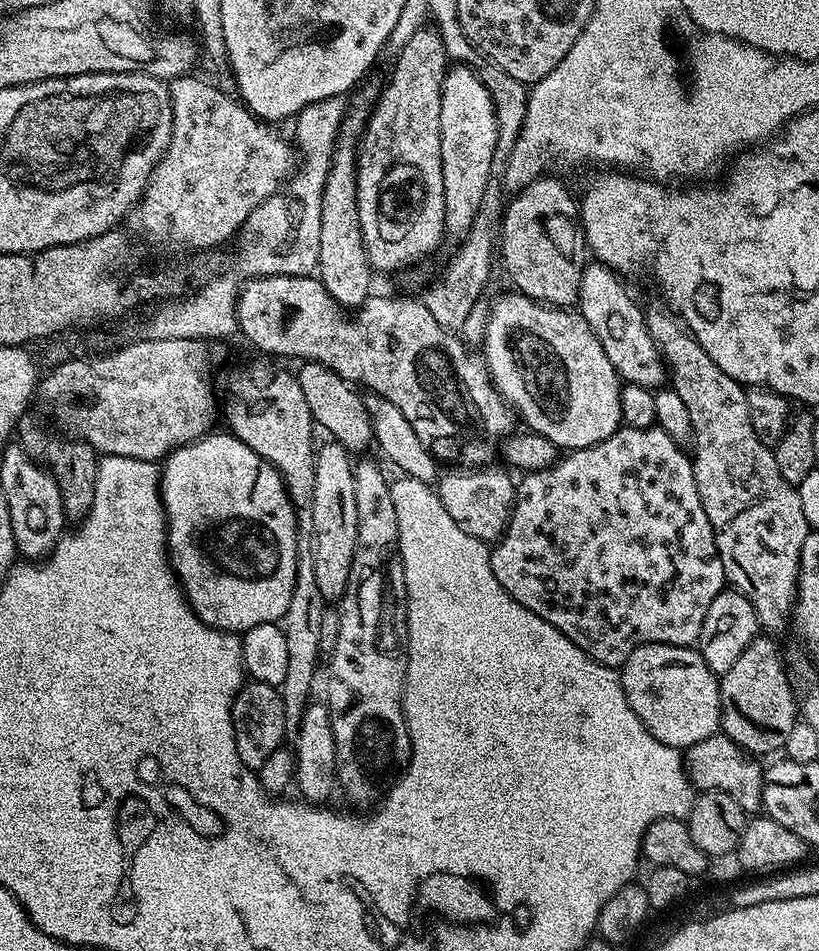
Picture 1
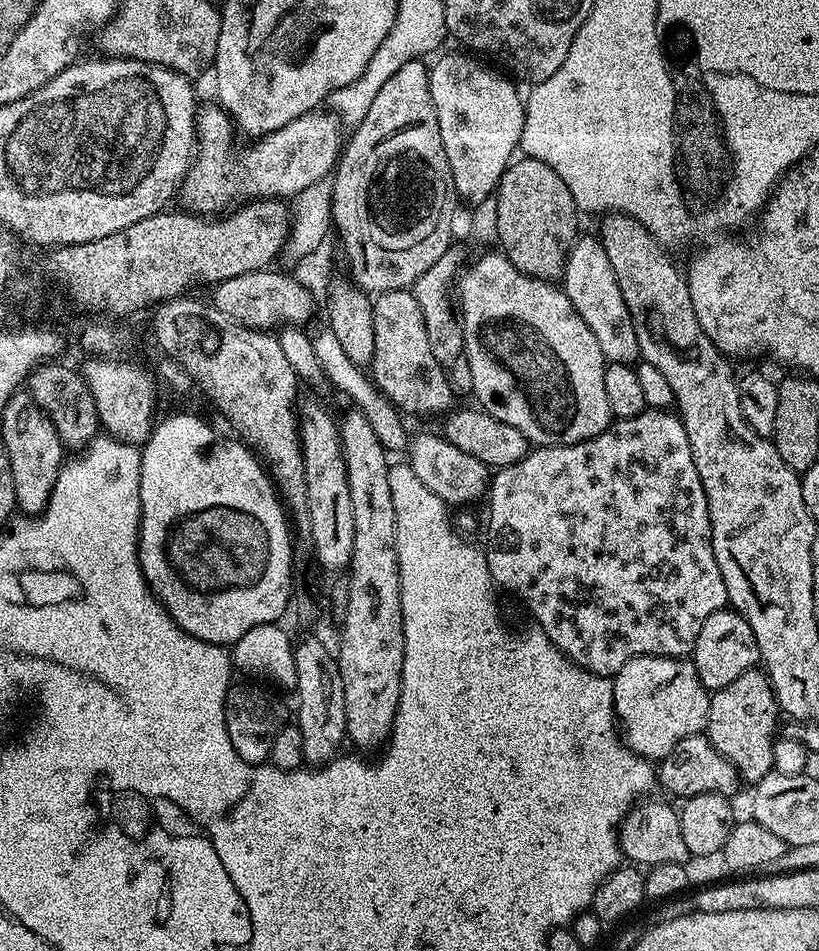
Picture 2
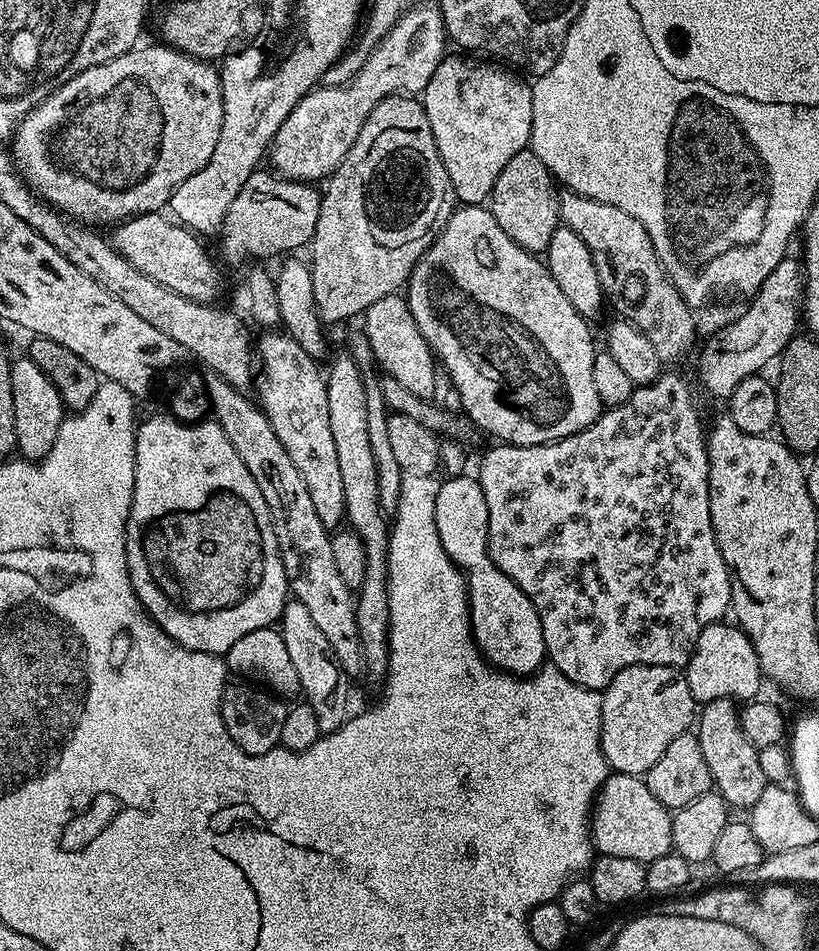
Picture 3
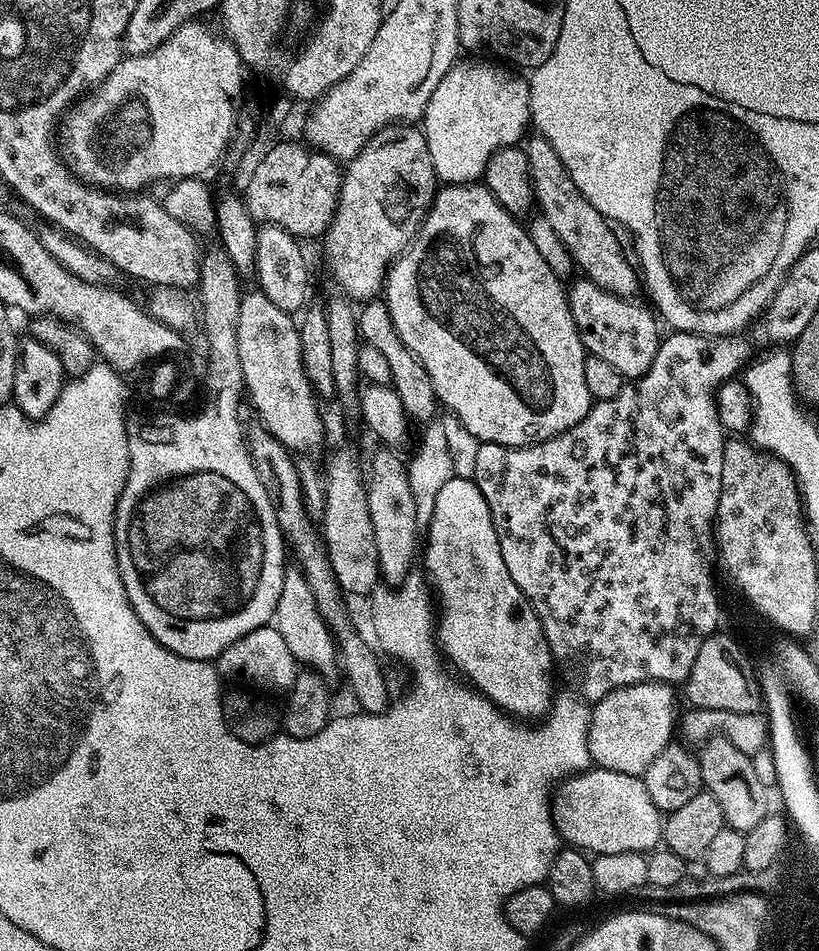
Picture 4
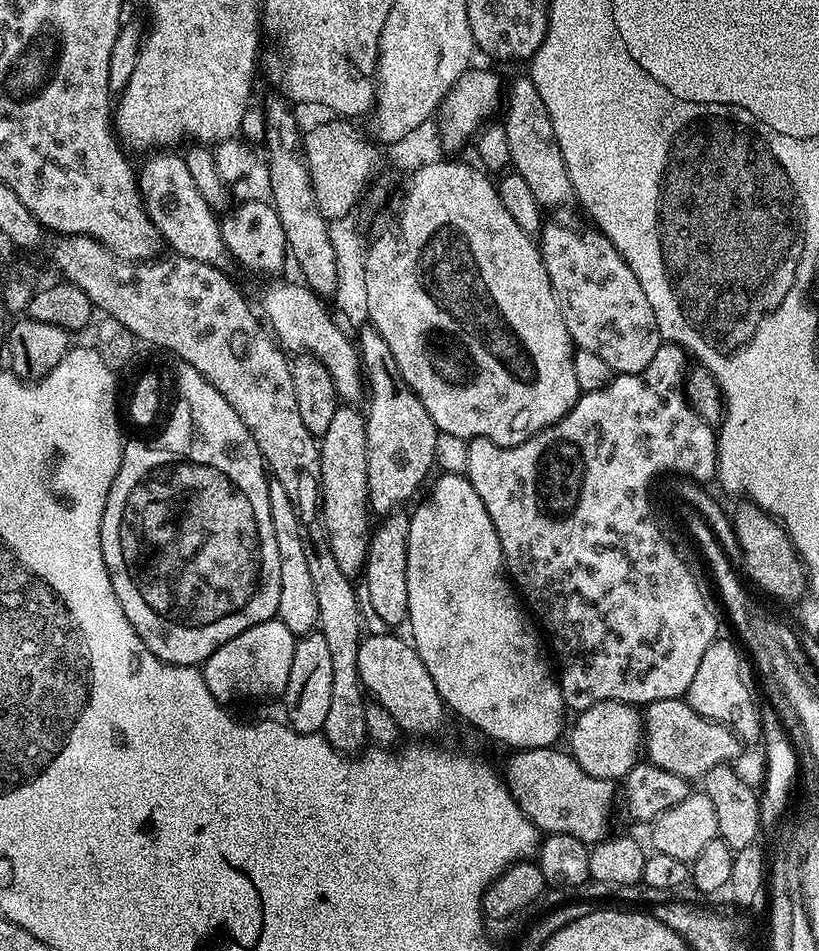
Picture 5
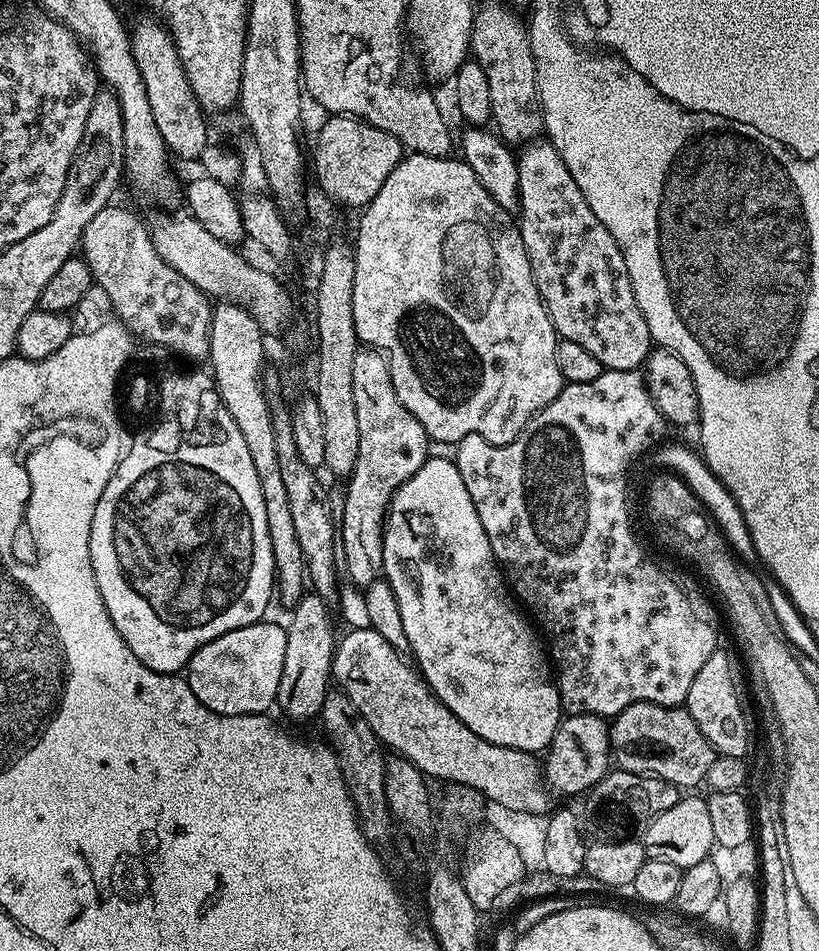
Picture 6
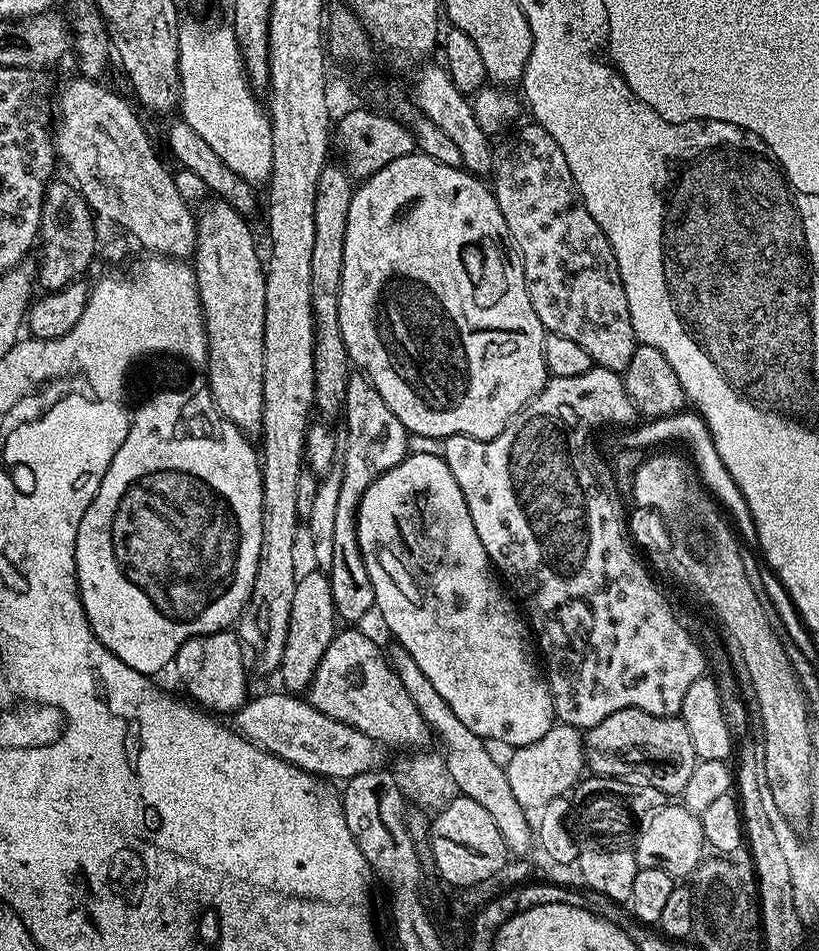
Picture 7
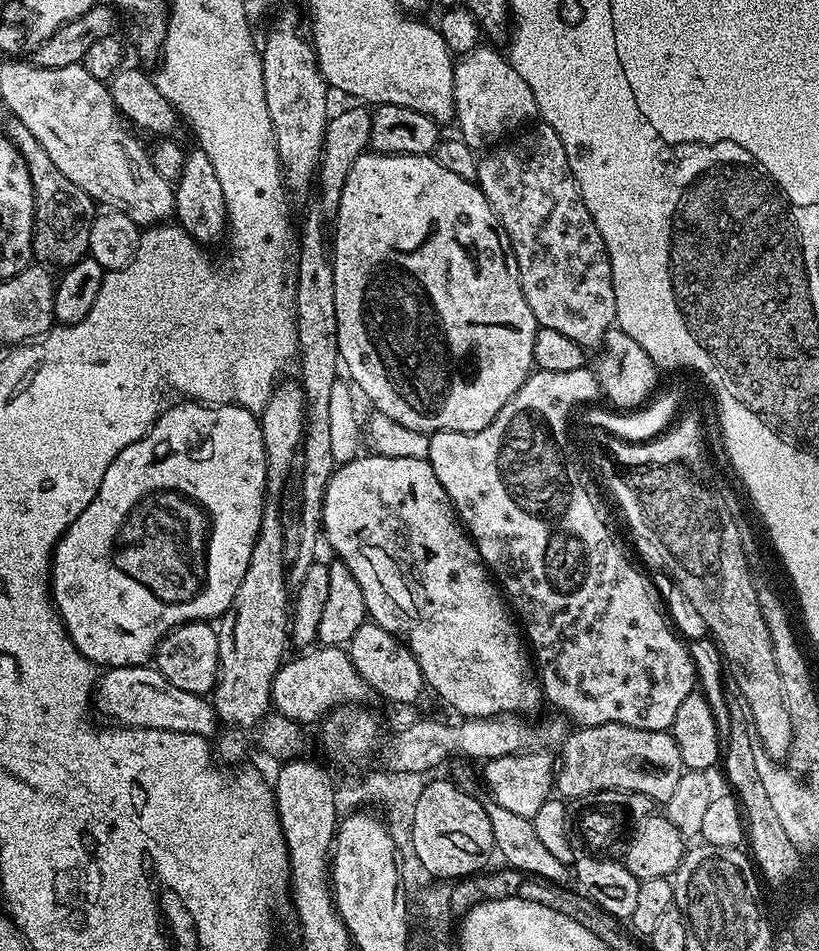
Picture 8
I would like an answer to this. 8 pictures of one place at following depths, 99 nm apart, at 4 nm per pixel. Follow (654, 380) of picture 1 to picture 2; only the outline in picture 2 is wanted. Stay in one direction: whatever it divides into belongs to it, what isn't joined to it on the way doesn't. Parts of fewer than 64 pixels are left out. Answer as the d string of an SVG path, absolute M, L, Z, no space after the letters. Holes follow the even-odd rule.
M583 236L573 243L564 263L562 287L566 298L570 298L582 322L590 326L590 334L598 338L598 350L602 350L605 361L635 365L640 360L638 334L634 334L634 322L630 318L630 310L626 310L626 298L622 298L622 290L618 290L614 266L610 266L610 258L599 238Z

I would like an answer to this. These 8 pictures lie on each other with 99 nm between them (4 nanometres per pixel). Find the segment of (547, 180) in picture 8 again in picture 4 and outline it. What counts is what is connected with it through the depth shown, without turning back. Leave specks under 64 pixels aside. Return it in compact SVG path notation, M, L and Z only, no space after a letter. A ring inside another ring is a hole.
M573 279L573 284L569 283L566 291L574 326L578 326L585 353L604 359L618 370L620 376L635 382L639 376L646 374L646 370L650 370L650 362L654 362L654 354L658 354L662 339L661 325L653 309L647 303L639 304L639 299L610 294L593 280L579 279Z

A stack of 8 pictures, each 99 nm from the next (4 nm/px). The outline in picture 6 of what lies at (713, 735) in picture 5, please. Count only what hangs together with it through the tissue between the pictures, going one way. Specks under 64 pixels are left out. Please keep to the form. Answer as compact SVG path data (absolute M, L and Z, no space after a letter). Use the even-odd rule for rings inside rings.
M634 702L611 721L608 741L612 744L611 759L619 771L657 776L681 790L703 785L717 757L702 730L698 730L698 722L690 718L684 706L671 708L654 702Z

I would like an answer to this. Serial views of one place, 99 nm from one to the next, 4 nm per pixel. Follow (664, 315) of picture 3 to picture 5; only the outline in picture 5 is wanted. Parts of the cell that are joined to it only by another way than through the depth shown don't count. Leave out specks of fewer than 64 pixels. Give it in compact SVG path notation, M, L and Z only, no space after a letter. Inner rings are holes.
M524 74L509 88L507 85L506 95L502 100L503 112L502 123L506 146L510 150L511 167L522 178L526 178L526 186L537 204L541 209L548 210L573 203L572 183L568 177L566 162L562 158L562 150L558 146L558 138L554 134L554 122L550 122L546 102L542 102L542 94L538 94L538 86L534 86L531 75Z

